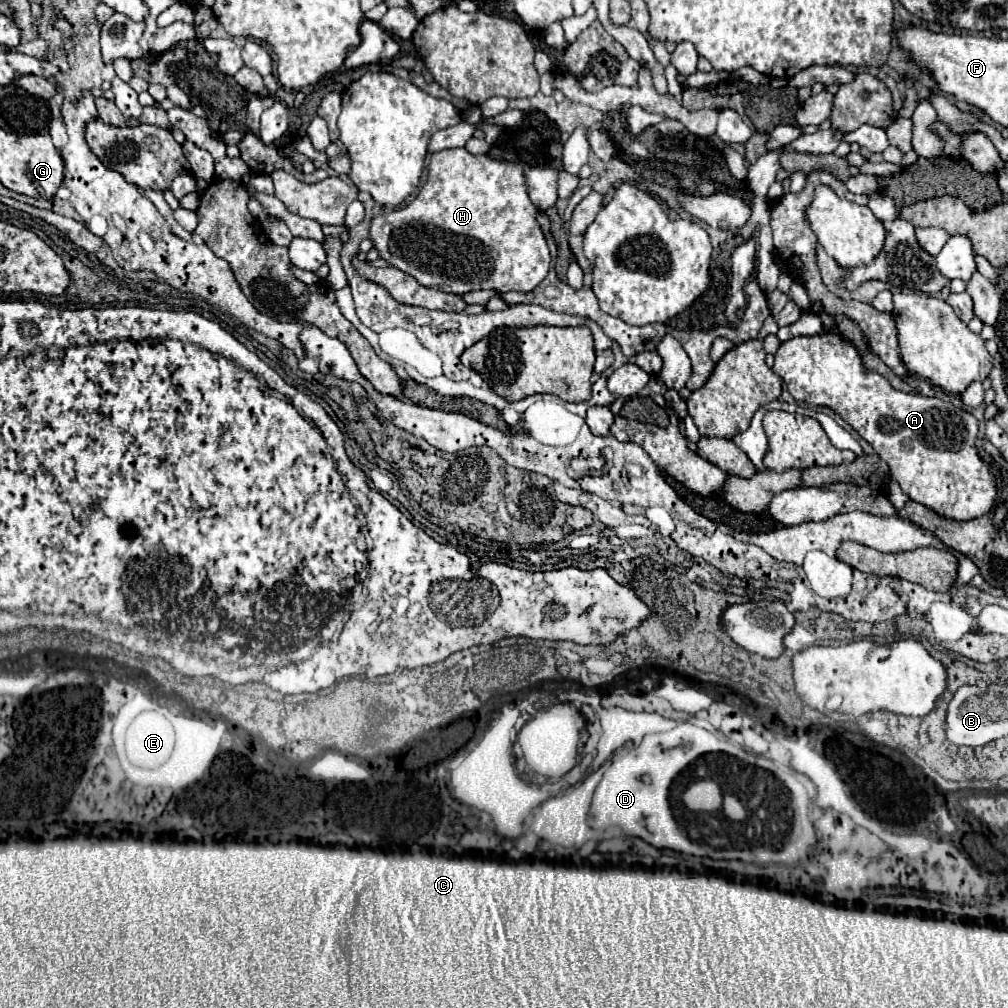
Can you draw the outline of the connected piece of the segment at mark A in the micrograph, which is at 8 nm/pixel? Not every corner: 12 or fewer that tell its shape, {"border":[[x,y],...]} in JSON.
{"border":[[837,333],[773,371],[841,415],[911,501],[969,521],[997,499],[977,419],[895,391]]}

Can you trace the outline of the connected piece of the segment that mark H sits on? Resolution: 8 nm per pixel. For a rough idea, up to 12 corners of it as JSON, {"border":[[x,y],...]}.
{"border":[[443,149],[371,241],[425,287],[527,291],[551,263],[523,165]]}

